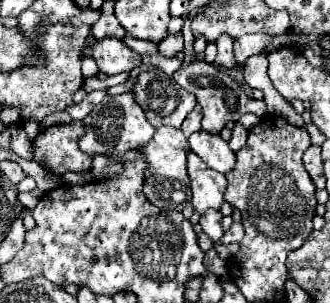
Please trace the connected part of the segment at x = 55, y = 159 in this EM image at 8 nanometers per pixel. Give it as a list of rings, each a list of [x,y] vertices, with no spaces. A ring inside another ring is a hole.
[[[82,121],[48,127],[48,131],[42,131],[32,143],[34,161],[44,161],[58,175],[64,175],[68,171],[86,173],[92,165],[92,155],[86,155],[78,149],[78,139],[82,135]]]

